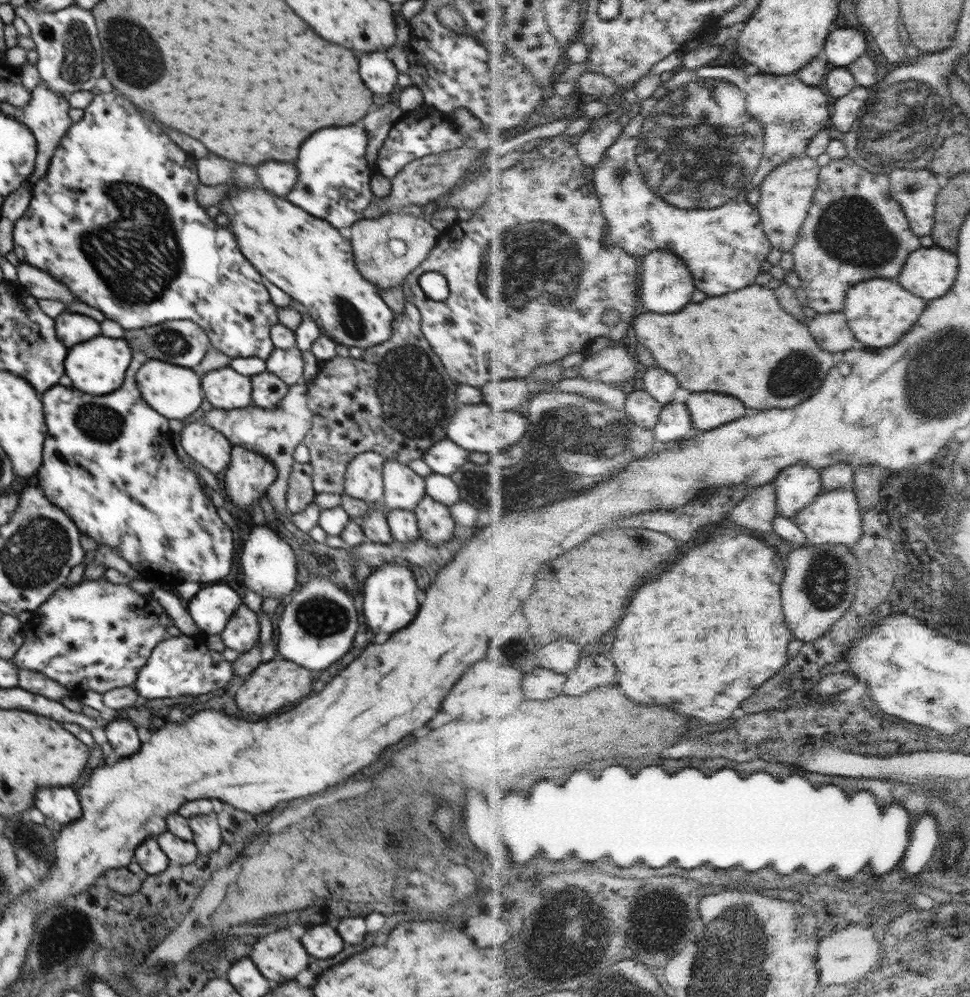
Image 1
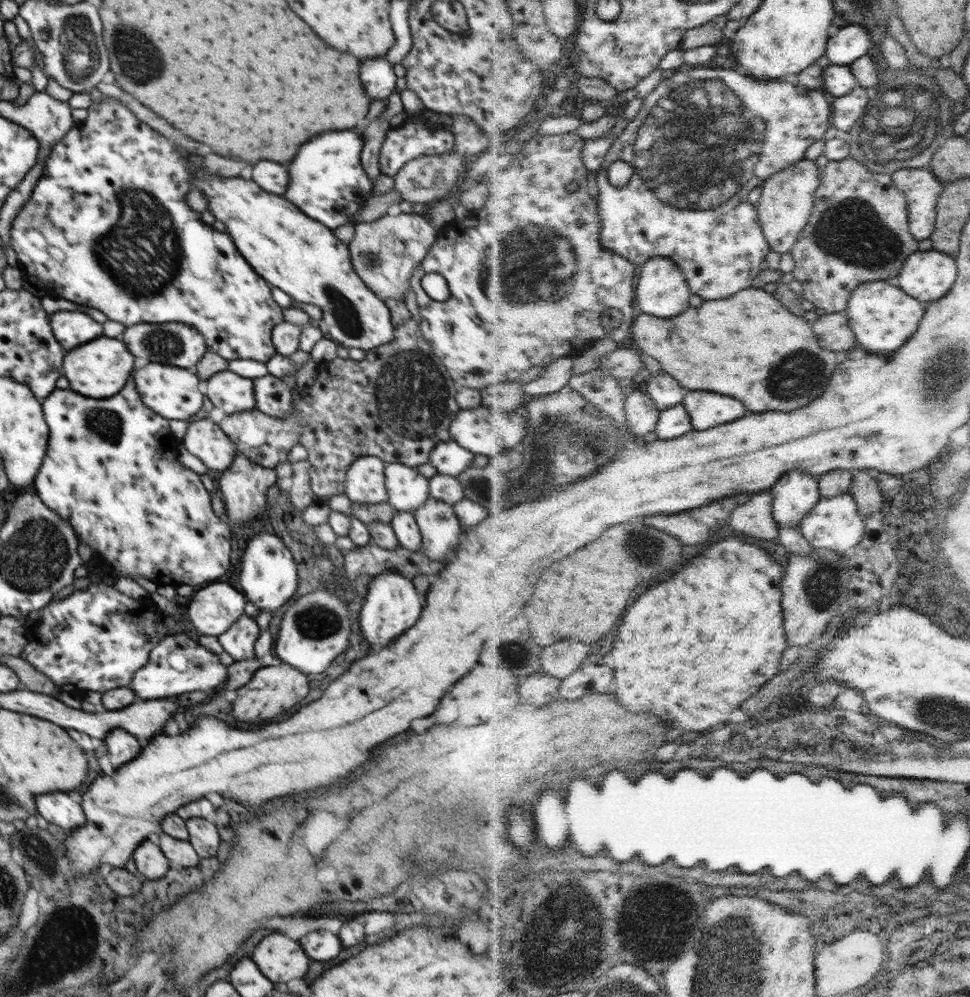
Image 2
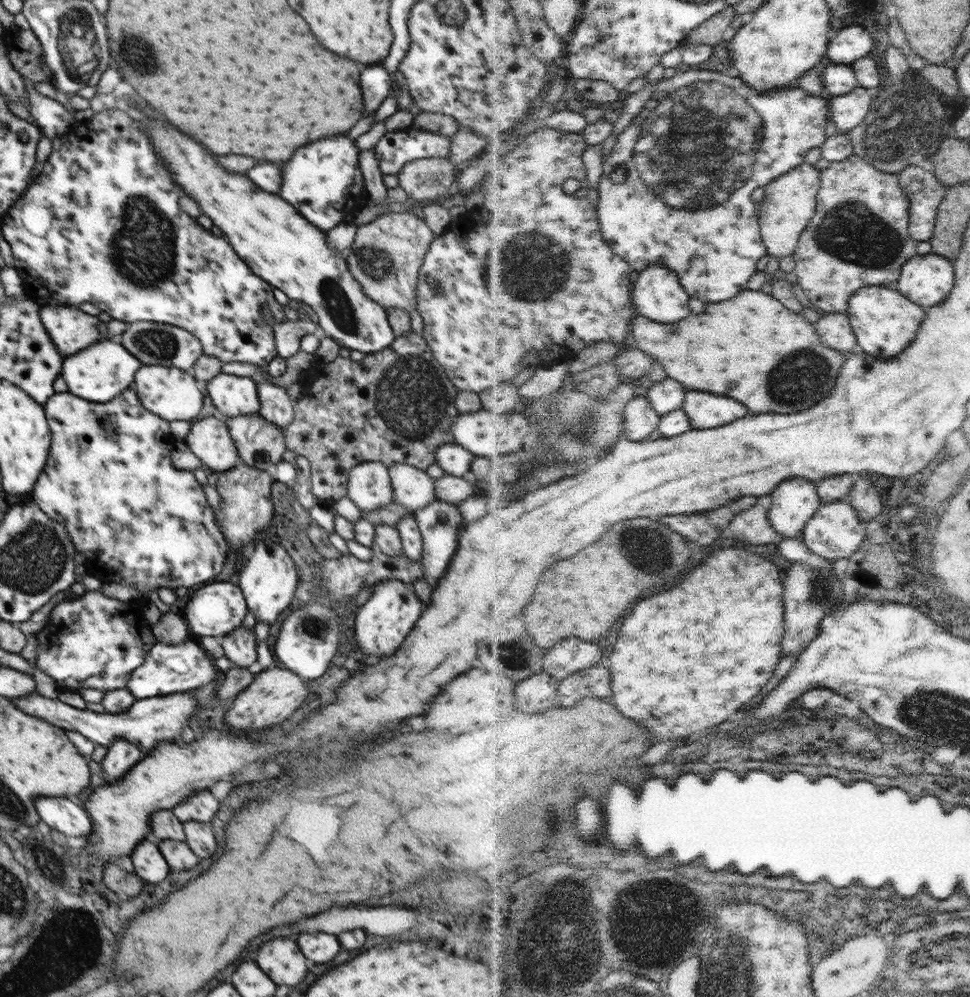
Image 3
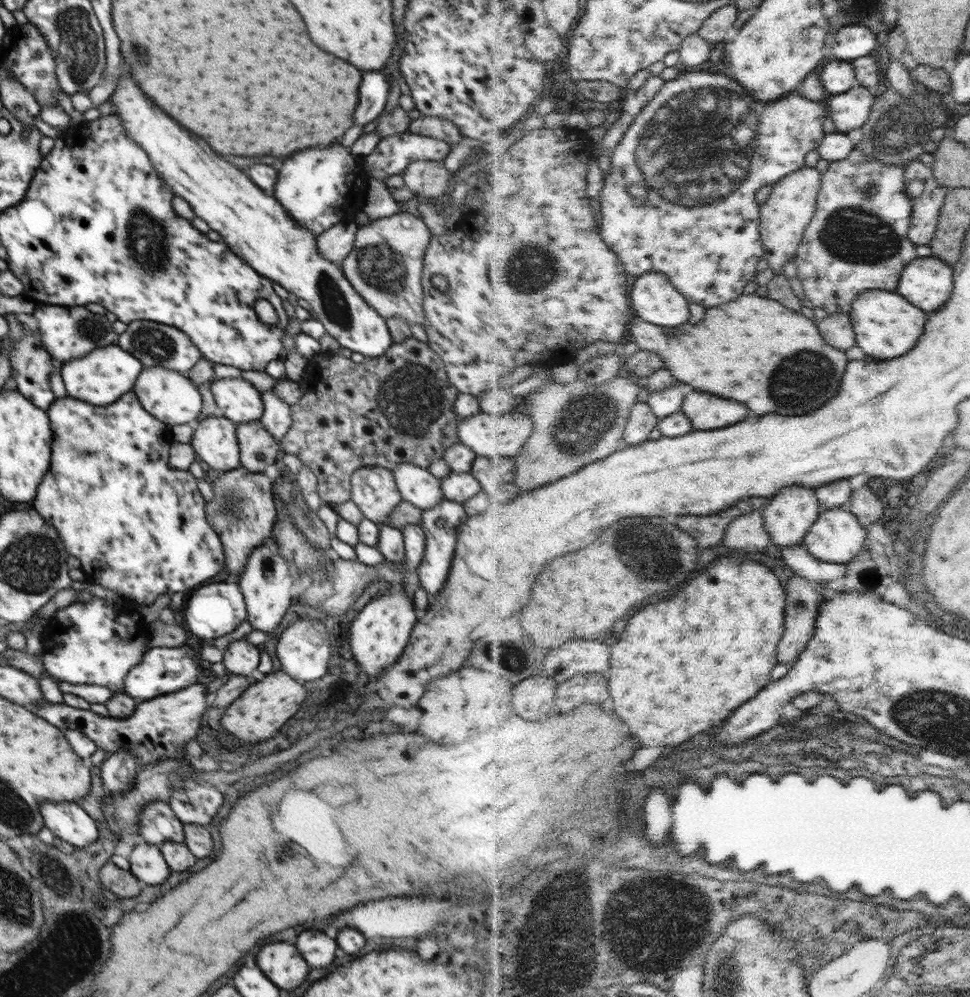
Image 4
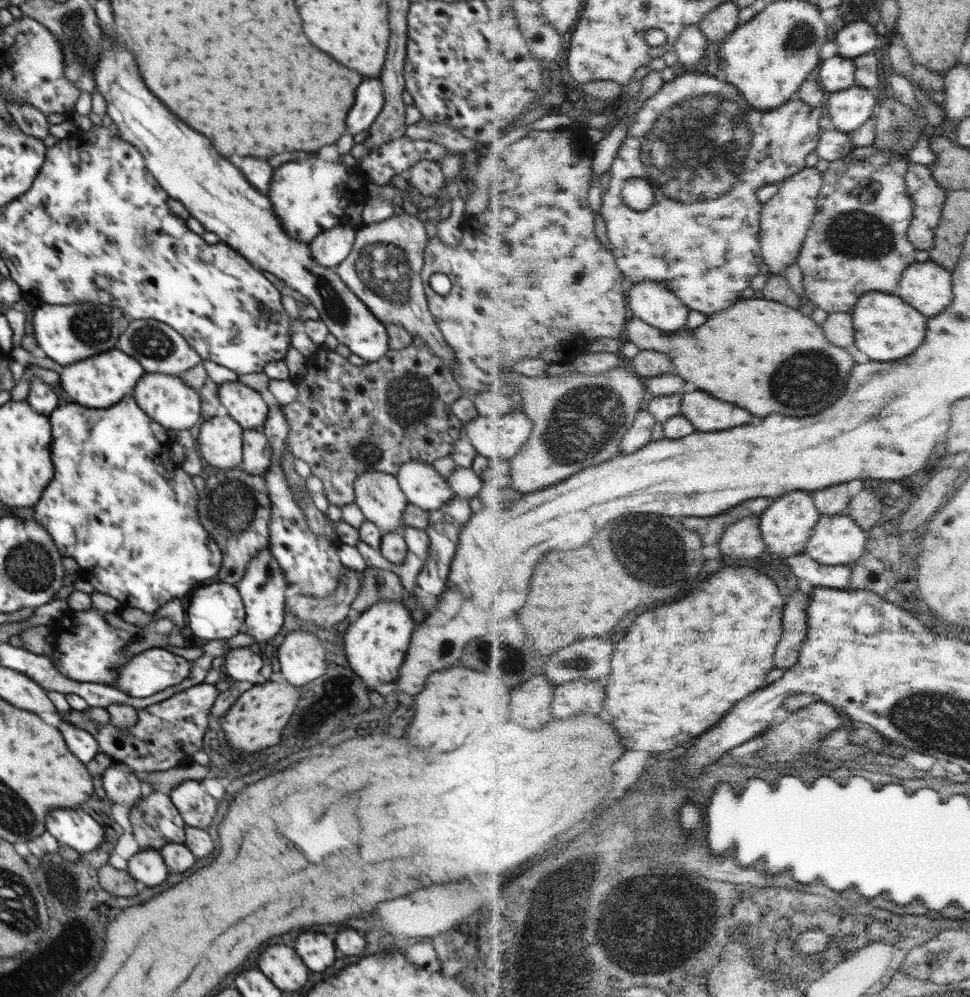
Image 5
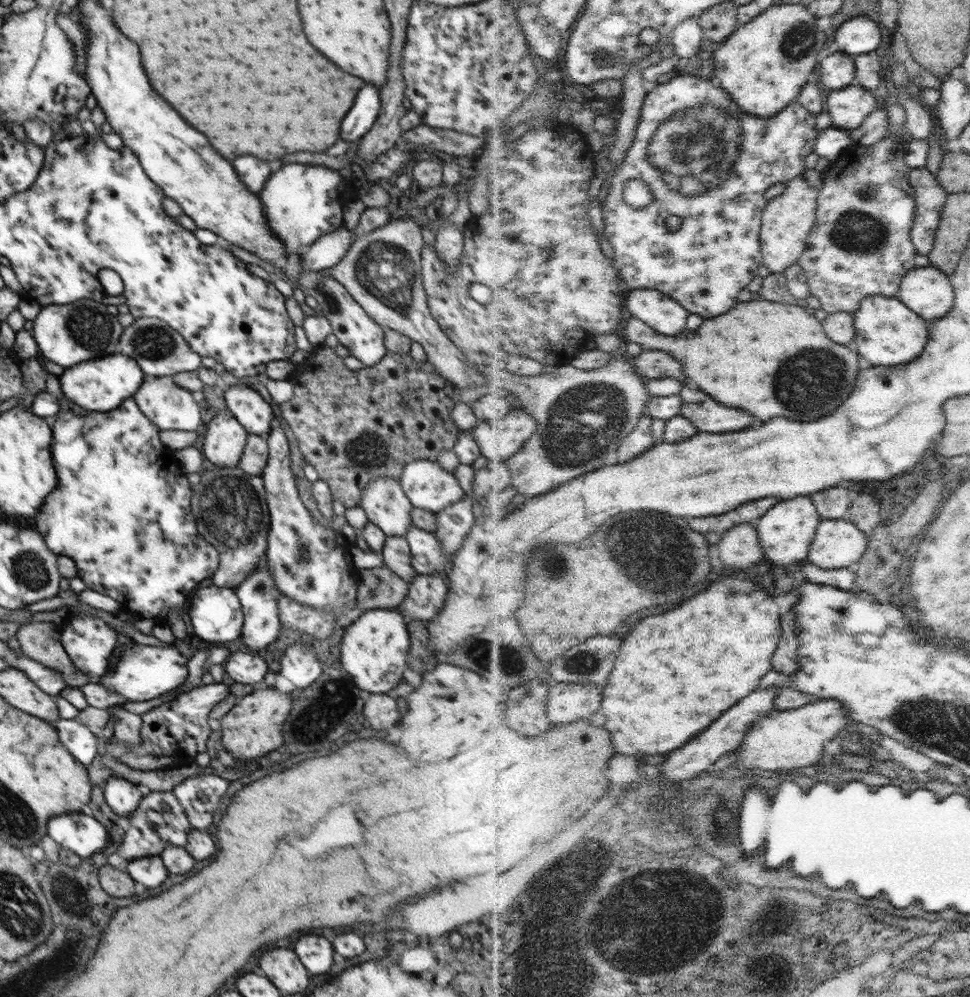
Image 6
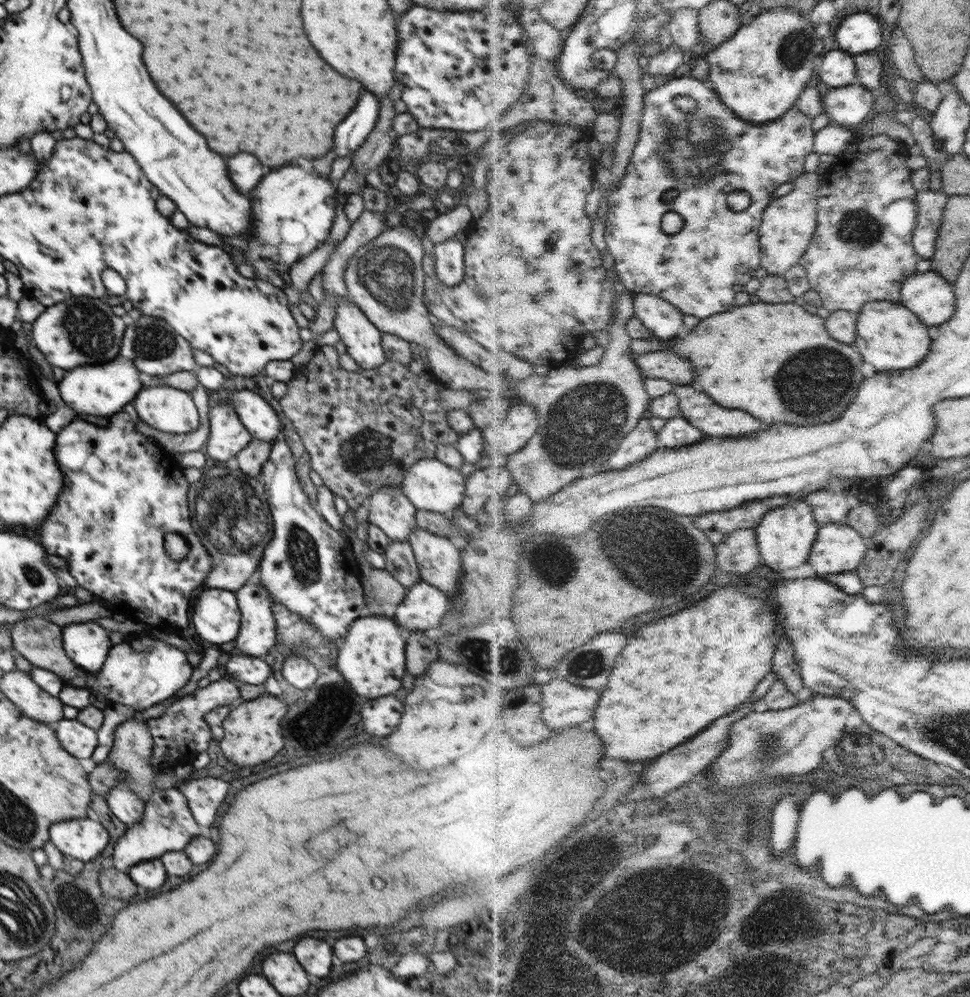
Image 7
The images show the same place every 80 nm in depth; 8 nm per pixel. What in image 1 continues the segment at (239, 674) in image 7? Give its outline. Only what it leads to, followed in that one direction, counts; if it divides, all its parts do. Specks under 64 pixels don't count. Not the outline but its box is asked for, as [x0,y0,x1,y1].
[220,600,259,652]

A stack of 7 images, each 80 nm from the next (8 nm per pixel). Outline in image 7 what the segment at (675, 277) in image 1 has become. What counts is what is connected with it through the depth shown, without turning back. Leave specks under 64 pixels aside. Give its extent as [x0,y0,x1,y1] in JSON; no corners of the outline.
[635,292,686,341]

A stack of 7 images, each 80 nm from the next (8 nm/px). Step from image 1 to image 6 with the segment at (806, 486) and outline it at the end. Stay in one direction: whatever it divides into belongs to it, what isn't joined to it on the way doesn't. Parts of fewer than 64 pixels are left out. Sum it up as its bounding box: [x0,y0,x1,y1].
[756,496,822,567]

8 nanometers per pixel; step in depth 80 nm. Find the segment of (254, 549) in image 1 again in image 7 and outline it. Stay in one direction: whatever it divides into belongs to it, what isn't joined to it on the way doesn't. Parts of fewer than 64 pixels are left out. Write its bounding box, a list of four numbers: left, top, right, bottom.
[227,581,277,658]

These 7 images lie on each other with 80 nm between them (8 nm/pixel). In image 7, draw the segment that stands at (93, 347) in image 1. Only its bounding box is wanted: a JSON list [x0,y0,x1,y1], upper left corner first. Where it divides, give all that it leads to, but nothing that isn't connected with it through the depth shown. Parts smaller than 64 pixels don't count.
[57,360,144,417]

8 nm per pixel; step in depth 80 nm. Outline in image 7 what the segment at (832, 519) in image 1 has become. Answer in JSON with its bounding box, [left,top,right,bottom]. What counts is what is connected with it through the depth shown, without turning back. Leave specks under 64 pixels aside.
[809,522,869,576]

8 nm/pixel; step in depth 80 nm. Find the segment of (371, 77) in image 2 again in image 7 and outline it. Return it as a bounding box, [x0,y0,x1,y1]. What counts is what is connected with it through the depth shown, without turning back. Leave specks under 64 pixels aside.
[334,94,380,156]

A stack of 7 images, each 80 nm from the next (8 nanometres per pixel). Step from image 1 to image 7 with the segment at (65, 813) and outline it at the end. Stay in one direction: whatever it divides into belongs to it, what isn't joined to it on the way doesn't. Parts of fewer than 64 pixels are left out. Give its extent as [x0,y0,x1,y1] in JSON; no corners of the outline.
[49,818,108,862]

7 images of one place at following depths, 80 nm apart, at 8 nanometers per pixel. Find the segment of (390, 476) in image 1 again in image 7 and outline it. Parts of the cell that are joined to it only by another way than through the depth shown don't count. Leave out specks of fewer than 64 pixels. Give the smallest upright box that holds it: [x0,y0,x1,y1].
[400,458,465,515]

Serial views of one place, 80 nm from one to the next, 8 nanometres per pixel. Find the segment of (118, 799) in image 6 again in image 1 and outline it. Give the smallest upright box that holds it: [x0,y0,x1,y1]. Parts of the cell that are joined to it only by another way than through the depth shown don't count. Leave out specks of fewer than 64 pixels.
[106,718,141,758]

